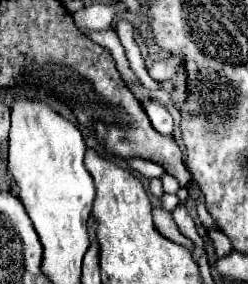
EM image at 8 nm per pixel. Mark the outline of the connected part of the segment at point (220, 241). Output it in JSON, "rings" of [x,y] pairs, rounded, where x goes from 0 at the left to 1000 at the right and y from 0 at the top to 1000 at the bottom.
{"rings":[[[851,810],[851,817],[843,817],[843,838],[851,838],[859,880],[867,880],[867,894],[875,894],[883,908],[899,908],[907,894],[931,887],[931,852],[923,852],[923,838],[915,838],[907,817],[891,817],[891,810],[867,817],[867,810]]]}

